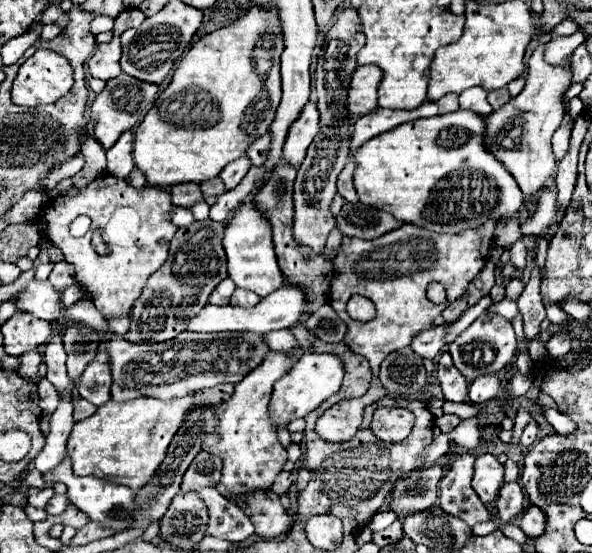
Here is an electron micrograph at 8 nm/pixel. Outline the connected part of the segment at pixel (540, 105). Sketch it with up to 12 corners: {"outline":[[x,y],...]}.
{"outline":[[570,59],[528,61],[524,91],[486,117],[484,145],[526,197],[556,171]]}

